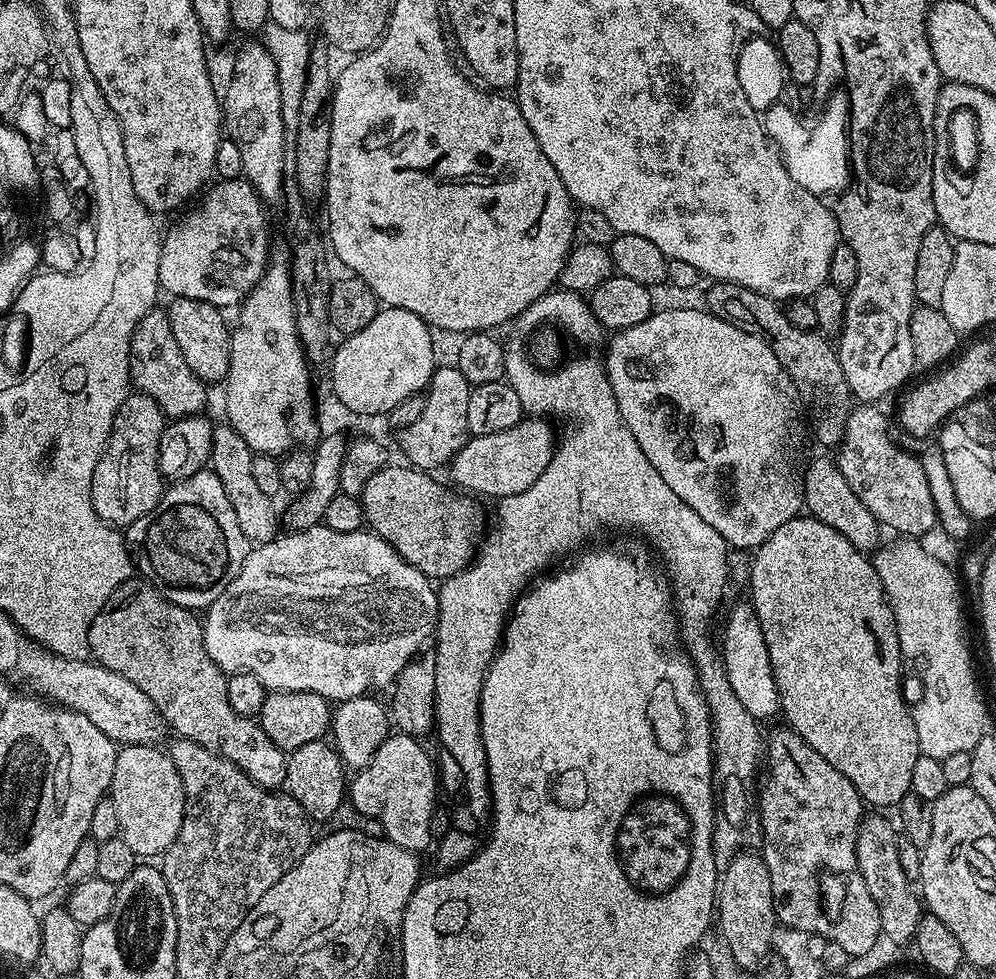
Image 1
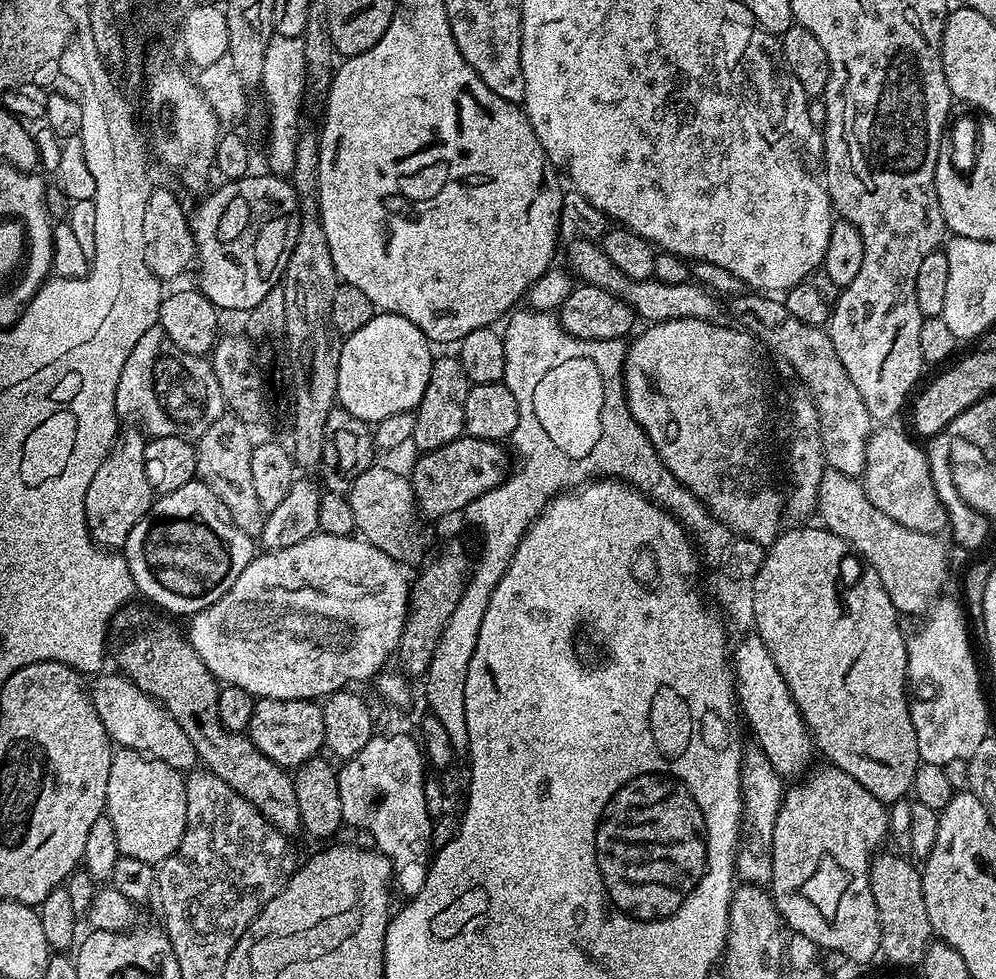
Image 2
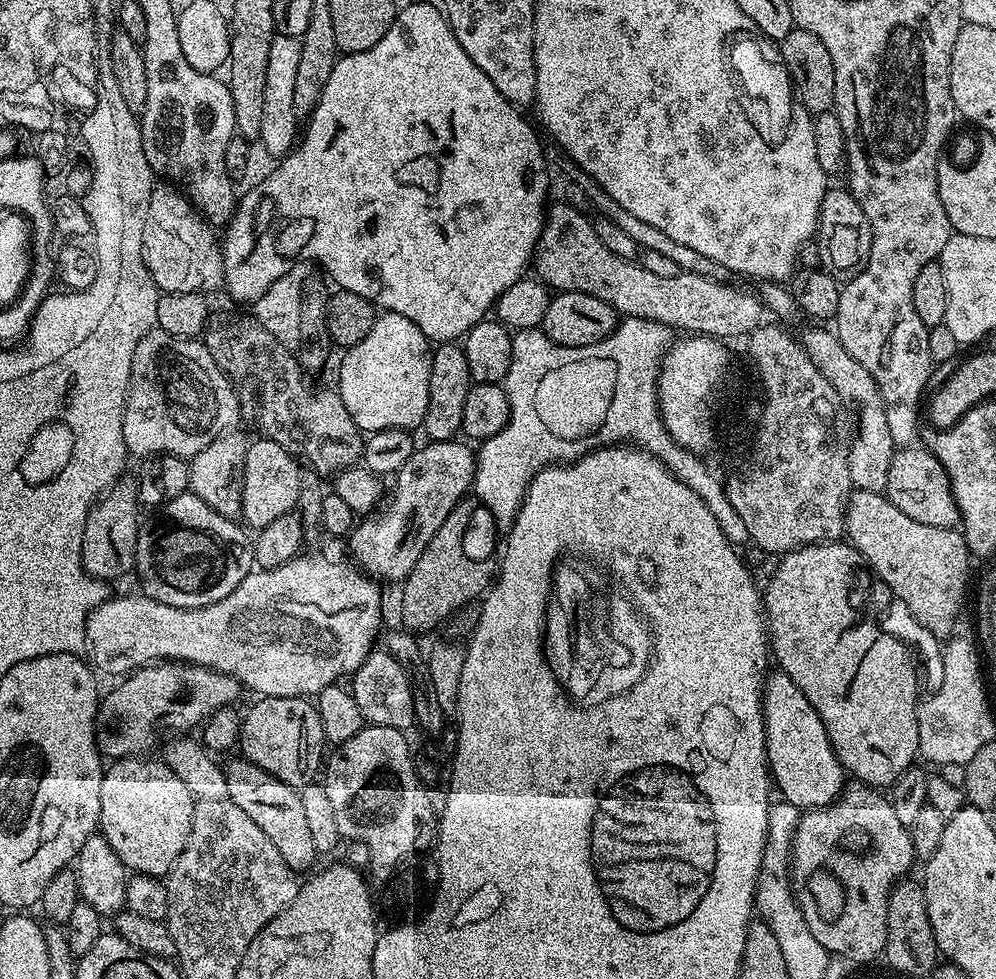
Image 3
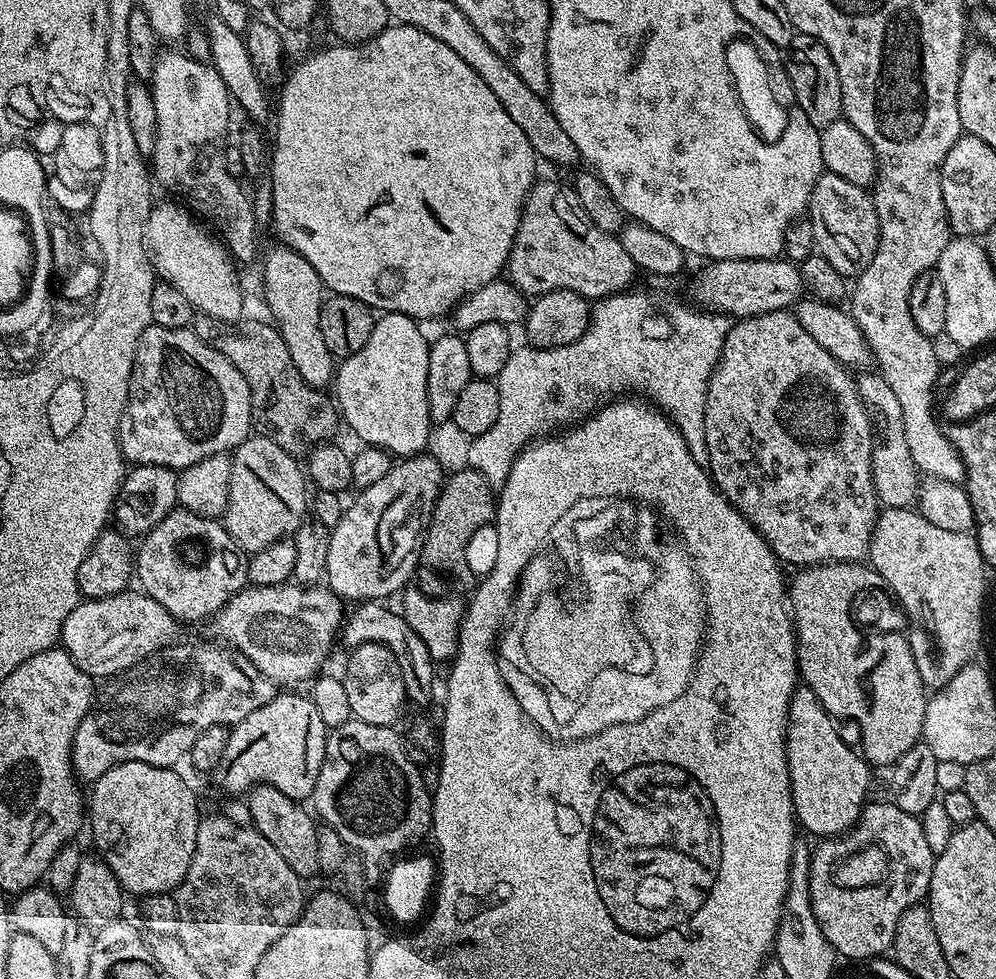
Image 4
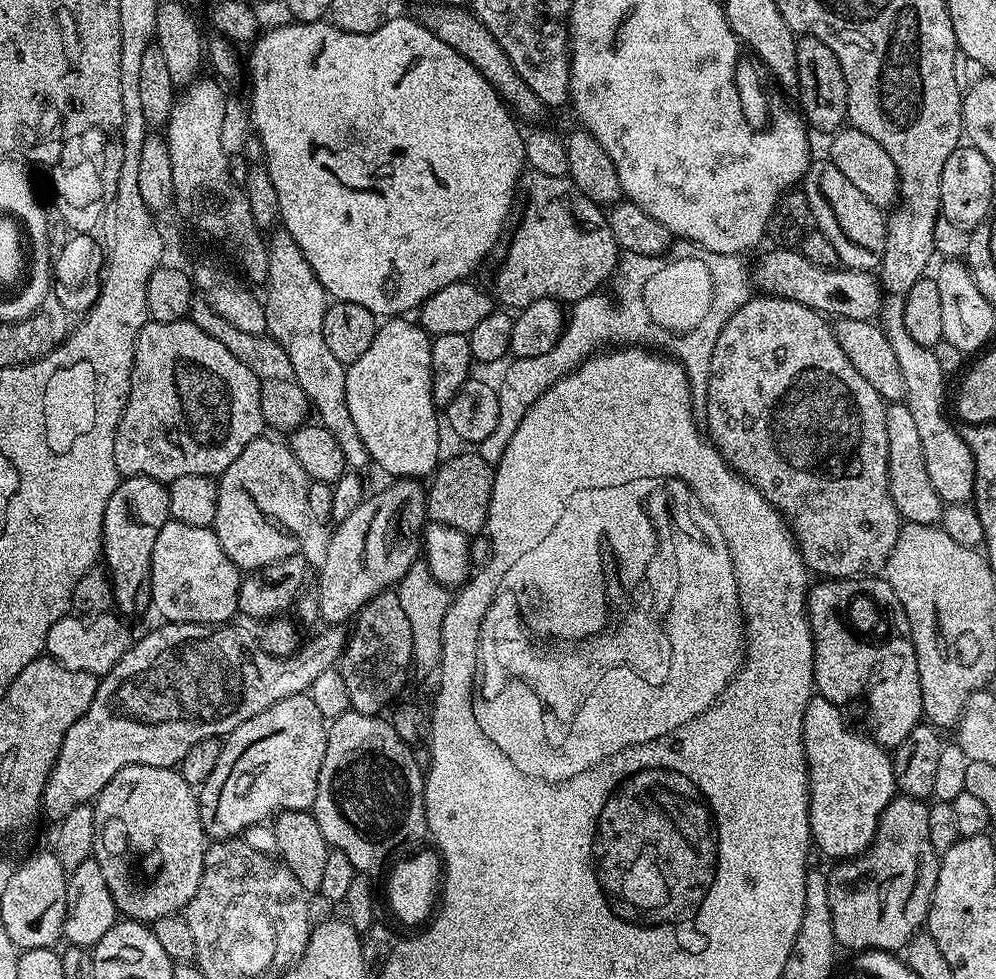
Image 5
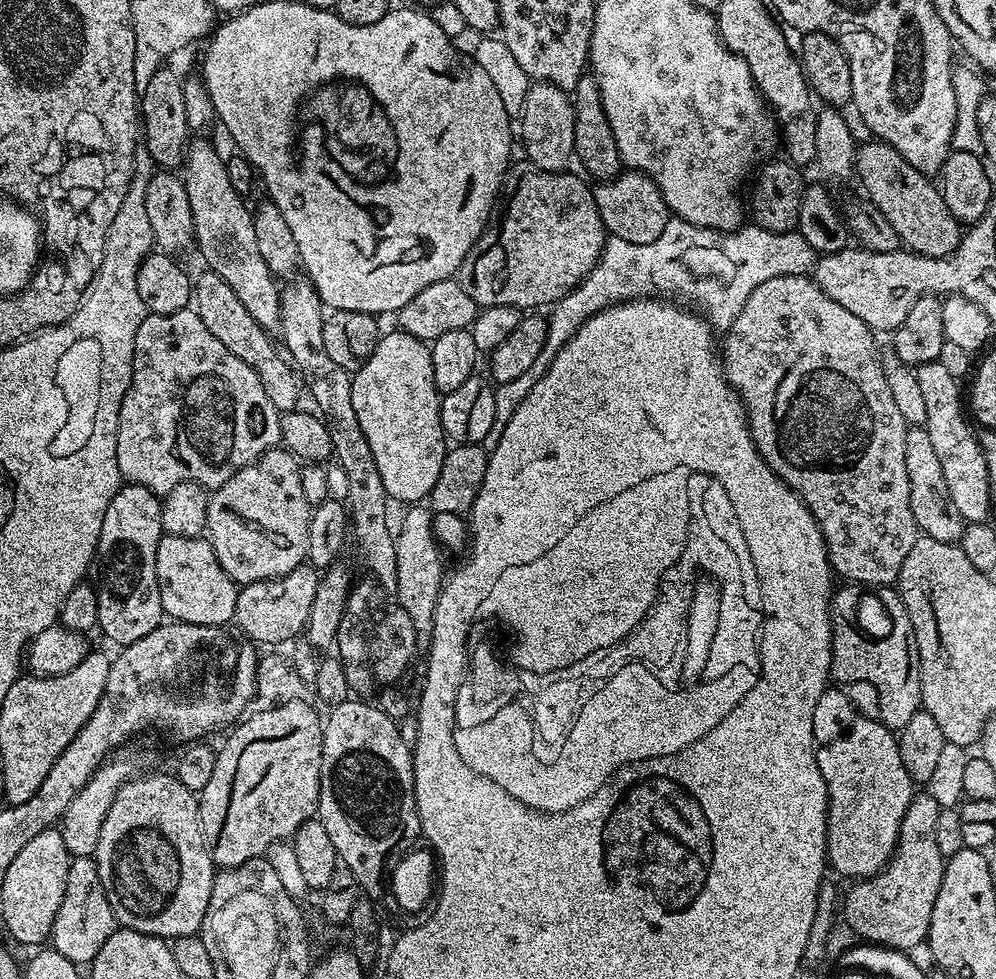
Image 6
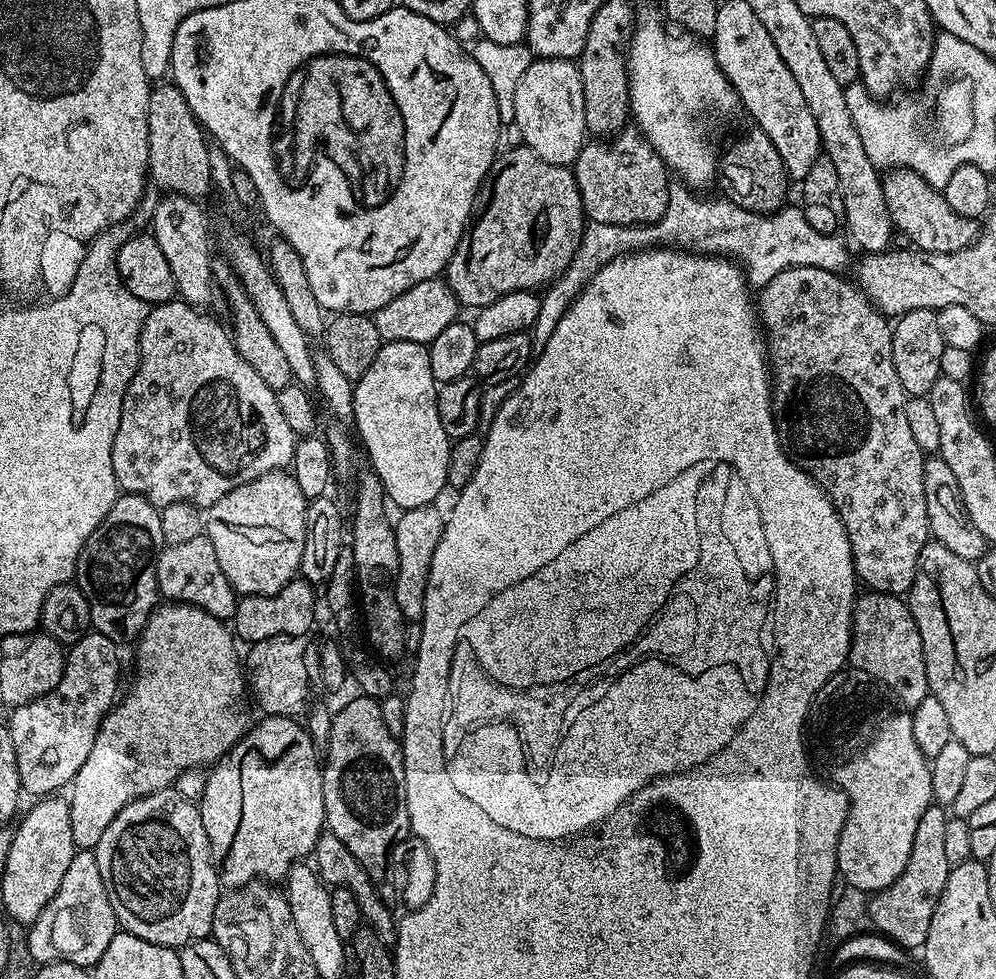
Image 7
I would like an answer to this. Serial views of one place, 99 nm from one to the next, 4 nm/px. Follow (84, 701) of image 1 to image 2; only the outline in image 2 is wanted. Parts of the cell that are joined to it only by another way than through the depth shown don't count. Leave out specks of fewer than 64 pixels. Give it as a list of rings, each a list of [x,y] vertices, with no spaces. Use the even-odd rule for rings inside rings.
[[[100,674],[95,677],[96,685],[91,685],[90,695],[94,710],[98,710],[98,718],[102,718],[102,726],[106,726],[113,745],[144,752],[166,762],[166,766],[177,768],[181,774],[195,769],[198,761],[194,742],[186,738],[186,733],[183,732],[182,726],[178,726],[175,718],[127,676],[108,675]]]

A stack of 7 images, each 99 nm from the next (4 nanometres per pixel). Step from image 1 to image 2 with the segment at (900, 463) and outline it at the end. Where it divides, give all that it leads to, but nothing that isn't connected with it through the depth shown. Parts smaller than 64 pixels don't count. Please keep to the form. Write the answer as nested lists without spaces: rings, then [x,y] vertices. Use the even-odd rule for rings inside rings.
[[[880,426],[873,431],[868,438],[866,446],[866,466],[862,483],[870,502],[882,510],[882,514],[887,514],[889,518],[894,518],[894,522],[902,522],[906,530],[918,530],[922,534],[931,536],[943,533],[948,527],[948,515],[942,506],[942,498],[938,498],[938,490],[934,490],[934,478],[930,478],[930,466],[928,465],[928,453],[923,447],[915,444],[917,441],[911,435],[892,428],[896,426]]]

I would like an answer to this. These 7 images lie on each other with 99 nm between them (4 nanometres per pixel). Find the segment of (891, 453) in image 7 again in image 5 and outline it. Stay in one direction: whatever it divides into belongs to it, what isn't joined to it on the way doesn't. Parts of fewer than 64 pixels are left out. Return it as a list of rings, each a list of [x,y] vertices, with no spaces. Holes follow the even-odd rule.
[[[753,295],[722,326],[722,334],[718,334],[718,342],[714,342],[714,354],[710,358],[710,378],[708,393],[702,397],[704,416],[708,419],[706,432],[711,443],[715,444],[722,458],[744,480],[748,480],[784,515],[784,521],[792,530],[792,537],[800,547],[800,553],[809,573],[820,578],[847,580],[859,578],[865,574],[876,574],[890,558],[890,550],[894,550],[894,542],[898,542],[898,534],[902,521],[894,502],[890,498],[888,485],[888,439],[886,438],[886,401],[880,397],[878,390],[854,370],[854,362],[846,358],[842,346],[838,342],[833,325],[821,313],[812,308],[802,306],[802,302],[787,300],[784,296]]]

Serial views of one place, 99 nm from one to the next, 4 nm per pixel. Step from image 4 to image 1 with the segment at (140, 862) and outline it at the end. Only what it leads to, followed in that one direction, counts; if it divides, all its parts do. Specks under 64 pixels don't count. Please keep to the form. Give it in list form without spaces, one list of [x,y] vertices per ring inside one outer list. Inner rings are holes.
[[[125,744],[117,751],[114,762],[114,778],[110,789],[110,799],[118,810],[119,839],[130,846],[137,858],[159,857],[167,852],[170,845],[178,838],[178,830],[184,817],[184,787],[182,778],[174,766],[167,751],[150,744]]]

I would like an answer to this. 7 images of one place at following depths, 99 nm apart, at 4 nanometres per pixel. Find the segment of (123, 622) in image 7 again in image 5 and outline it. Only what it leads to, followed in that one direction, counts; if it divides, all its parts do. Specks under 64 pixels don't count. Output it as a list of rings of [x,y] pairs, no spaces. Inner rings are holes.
[[[126,476],[110,494],[104,511],[102,560],[112,580],[112,599],[125,617],[149,611],[152,603],[150,566],[158,530],[170,519],[168,484],[149,476]],[[108,563],[108,564],[107,564]],[[124,612],[125,613],[124,613]],[[128,615],[128,616],[127,616]]]

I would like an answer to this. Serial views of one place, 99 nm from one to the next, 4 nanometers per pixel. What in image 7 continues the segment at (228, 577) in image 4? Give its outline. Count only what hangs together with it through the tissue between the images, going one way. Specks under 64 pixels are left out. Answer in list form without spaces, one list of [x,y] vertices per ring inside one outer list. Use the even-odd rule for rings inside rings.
[[[207,534],[190,538],[190,542],[167,545],[157,556],[155,566],[156,586],[165,601],[198,606],[206,610],[206,614],[225,622],[235,617],[238,593],[230,586],[226,574],[222,574],[218,554],[214,554],[214,546]]]

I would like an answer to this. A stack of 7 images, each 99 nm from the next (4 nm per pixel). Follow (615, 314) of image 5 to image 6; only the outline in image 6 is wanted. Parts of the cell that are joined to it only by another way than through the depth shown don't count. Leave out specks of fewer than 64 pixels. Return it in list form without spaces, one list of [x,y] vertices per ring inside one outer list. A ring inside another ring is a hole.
[[[669,218],[666,222],[666,230],[662,230],[662,235],[654,238],[654,242],[639,244],[638,242],[625,242],[623,238],[617,236],[608,236],[594,270],[590,270],[588,277],[577,288],[570,290],[570,294],[566,294],[551,305],[549,312],[552,313],[547,313],[546,316],[548,321],[546,342],[542,346],[542,354],[538,354],[538,358],[534,358],[530,370],[526,370],[526,374],[522,374],[522,378],[514,378],[514,382],[495,385],[496,427],[490,430],[490,434],[486,434],[486,438],[482,441],[484,448],[490,450],[494,446],[498,446],[500,429],[506,426],[506,422],[510,422],[510,418],[514,414],[514,410],[518,410],[522,398],[526,398],[526,394],[530,394],[530,390],[538,382],[540,375],[548,369],[550,362],[558,354],[558,350],[562,350],[562,346],[566,346],[566,342],[570,342],[570,338],[574,338],[576,331],[603,308],[611,308],[613,304],[626,300],[652,298],[657,294],[664,298],[684,296],[683,303],[698,310],[699,315],[703,316],[713,329],[726,330],[731,326],[738,310],[742,310],[742,306],[746,306],[746,298],[750,298],[750,294],[754,294],[754,290],[758,290],[758,286],[762,286],[762,282],[770,282],[770,278],[775,276],[803,276],[811,273],[815,269],[817,259],[818,253],[812,249],[810,242],[806,242],[806,238],[802,238],[799,231],[796,230],[771,232],[755,226],[741,226],[734,232],[719,232],[713,228],[694,226],[679,218]]]

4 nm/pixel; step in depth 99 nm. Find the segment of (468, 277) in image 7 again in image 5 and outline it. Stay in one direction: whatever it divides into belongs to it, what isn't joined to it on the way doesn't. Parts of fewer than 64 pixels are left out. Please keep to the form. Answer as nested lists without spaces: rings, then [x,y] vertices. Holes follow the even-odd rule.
[[[528,170],[521,175],[516,185],[516,199],[506,239],[494,252],[497,260],[496,269],[492,272],[490,292],[508,310],[519,310],[539,300],[575,302],[586,298],[591,292],[601,291],[611,281],[621,255],[601,205],[590,202],[590,198],[586,198],[586,194],[582,194],[582,190],[578,190],[578,186],[574,186],[567,175],[555,177]]]

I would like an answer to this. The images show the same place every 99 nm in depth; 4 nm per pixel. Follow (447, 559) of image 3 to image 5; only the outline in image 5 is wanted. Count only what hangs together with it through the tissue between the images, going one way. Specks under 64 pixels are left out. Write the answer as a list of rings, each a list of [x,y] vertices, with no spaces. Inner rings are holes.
[[[465,450],[443,461],[433,473],[426,490],[425,515],[431,522],[446,524],[467,536],[479,535],[486,527],[490,494],[493,492],[493,465],[477,451]]]

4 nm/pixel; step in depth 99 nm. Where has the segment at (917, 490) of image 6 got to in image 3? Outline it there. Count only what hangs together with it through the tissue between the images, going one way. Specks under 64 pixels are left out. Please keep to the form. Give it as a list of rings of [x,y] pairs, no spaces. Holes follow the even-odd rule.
[[[810,326],[802,335],[806,354],[826,374],[826,380],[834,386],[845,405],[853,404],[860,411],[860,437],[851,441],[848,450],[848,465],[853,489],[862,492],[883,493],[888,486],[888,467],[894,455],[894,445],[890,438],[890,422],[886,422],[886,406],[870,370],[855,358],[846,354],[846,346],[836,337],[835,331],[824,326]]]

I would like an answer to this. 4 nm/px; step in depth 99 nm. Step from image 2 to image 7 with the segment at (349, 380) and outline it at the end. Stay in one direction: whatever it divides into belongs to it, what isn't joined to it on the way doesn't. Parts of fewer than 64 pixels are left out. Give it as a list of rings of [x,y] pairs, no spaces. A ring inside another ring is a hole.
[[[390,340],[381,343],[380,349],[378,350],[378,354],[376,355],[376,361],[372,363],[372,365],[370,366],[370,370],[366,370],[366,374],[362,374],[360,376],[360,379],[355,381],[354,387],[352,389],[352,393],[354,394],[354,410],[352,411],[352,420],[354,421],[354,425],[356,424],[356,432],[357,432],[357,433],[355,432],[355,435],[358,437],[358,440],[359,440],[358,435],[360,435],[361,441],[359,440],[359,443],[362,445],[362,448],[363,448],[362,443],[364,443],[364,448],[366,451],[368,451],[368,460],[370,463],[372,463],[369,464],[371,471],[374,471],[378,474],[378,478],[380,479],[380,481],[382,482],[382,486],[384,487],[385,497],[387,497],[387,499],[391,501],[391,503],[395,505],[395,507],[397,504],[397,506],[399,507],[398,509],[400,510],[405,510],[407,508],[426,507],[428,505],[435,505],[437,501],[439,501],[438,498],[440,496],[440,491],[442,491],[443,488],[446,488],[446,485],[448,484],[447,462],[450,461],[450,452],[451,452],[452,445],[448,439],[446,430],[442,430],[442,418],[438,418],[438,402],[436,401],[437,387],[438,385],[436,383],[436,379],[434,378],[434,374],[430,370],[430,358],[428,357],[427,347],[425,347],[425,345],[419,344],[418,342],[394,342],[393,340]]]

